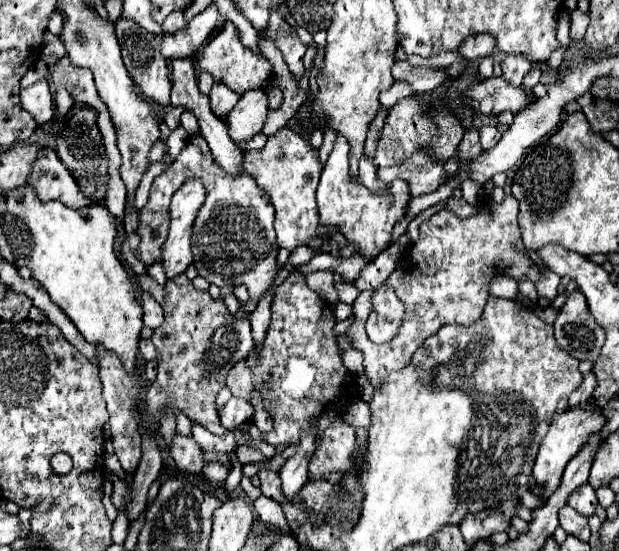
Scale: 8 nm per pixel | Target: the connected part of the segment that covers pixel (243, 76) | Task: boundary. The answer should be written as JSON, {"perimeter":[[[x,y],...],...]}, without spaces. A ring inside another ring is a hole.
{"perimeter":[[[226,21],[222,25],[222,31],[204,45],[198,65],[200,65],[200,69],[198,69],[200,73],[210,73],[216,83],[226,85],[240,95],[250,91],[250,89],[262,89],[264,83],[268,79],[272,79],[272,75],[274,75],[272,65],[262,55],[258,55],[242,45],[240,31],[236,29],[236,25],[232,21]]]}

